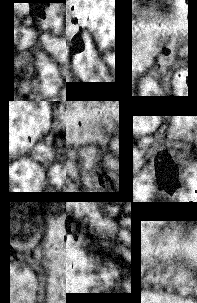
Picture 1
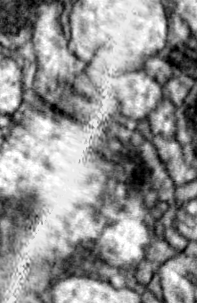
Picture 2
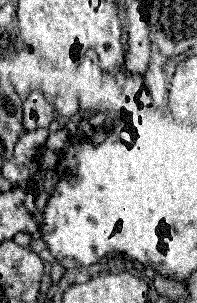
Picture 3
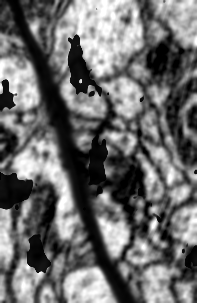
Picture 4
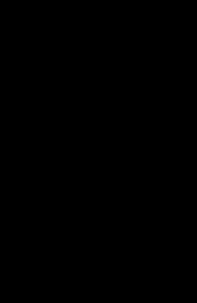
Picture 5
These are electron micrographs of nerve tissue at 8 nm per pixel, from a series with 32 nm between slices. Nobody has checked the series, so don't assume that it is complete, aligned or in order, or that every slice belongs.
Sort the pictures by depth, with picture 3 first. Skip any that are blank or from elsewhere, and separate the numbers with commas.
3, 2, 4, 1

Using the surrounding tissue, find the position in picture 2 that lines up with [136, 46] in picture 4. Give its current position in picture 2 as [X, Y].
[157, 43]

